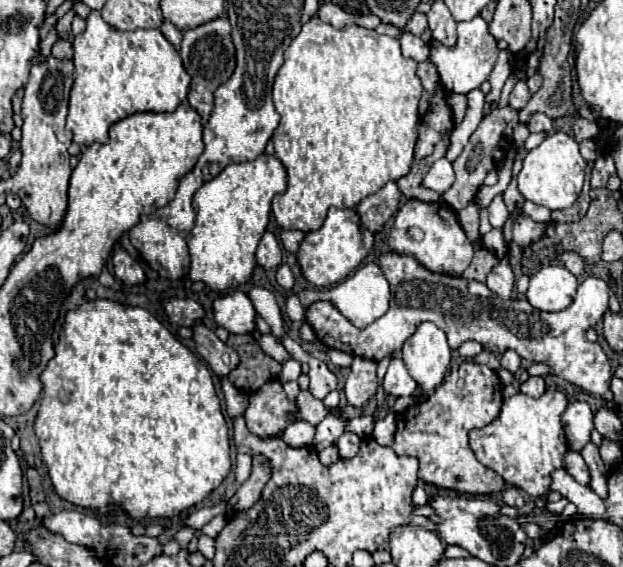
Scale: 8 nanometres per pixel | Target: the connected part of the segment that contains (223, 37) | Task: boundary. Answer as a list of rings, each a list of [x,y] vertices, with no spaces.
[[[219,17],[219,19],[213,19],[209,23],[203,23],[195,29],[185,31],[179,53],[181,53],[181,59],[183,59],[183,67],[187,69],[187,73],[191,77],[191,89],[189,89],[187,101],[201,115],[203,123],[207,123],[209,115],[213,113],[213,93],[215,93],[215,89],[233,75],[235,65],[237,65],[229,19]]]

